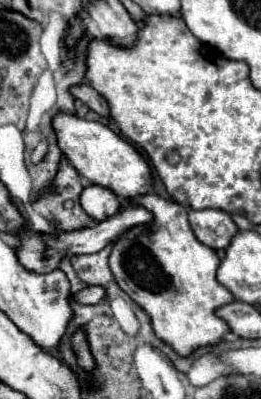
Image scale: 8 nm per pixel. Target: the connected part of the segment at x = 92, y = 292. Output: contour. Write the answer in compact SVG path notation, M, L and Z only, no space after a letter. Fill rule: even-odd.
M92 285L92 287L86 287L86 289L78 291L78 293L74 293L72 299L78 301L78 303L82 303L82 305L96 305L98 301L104 299L104 289Z

